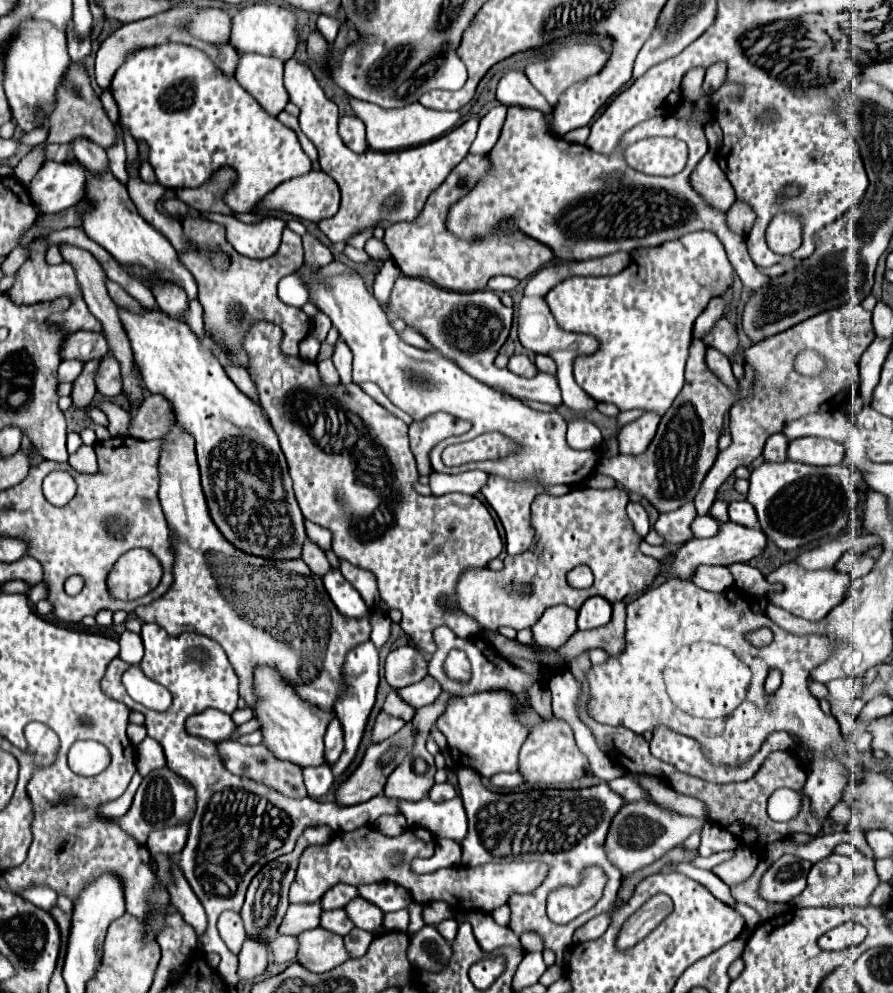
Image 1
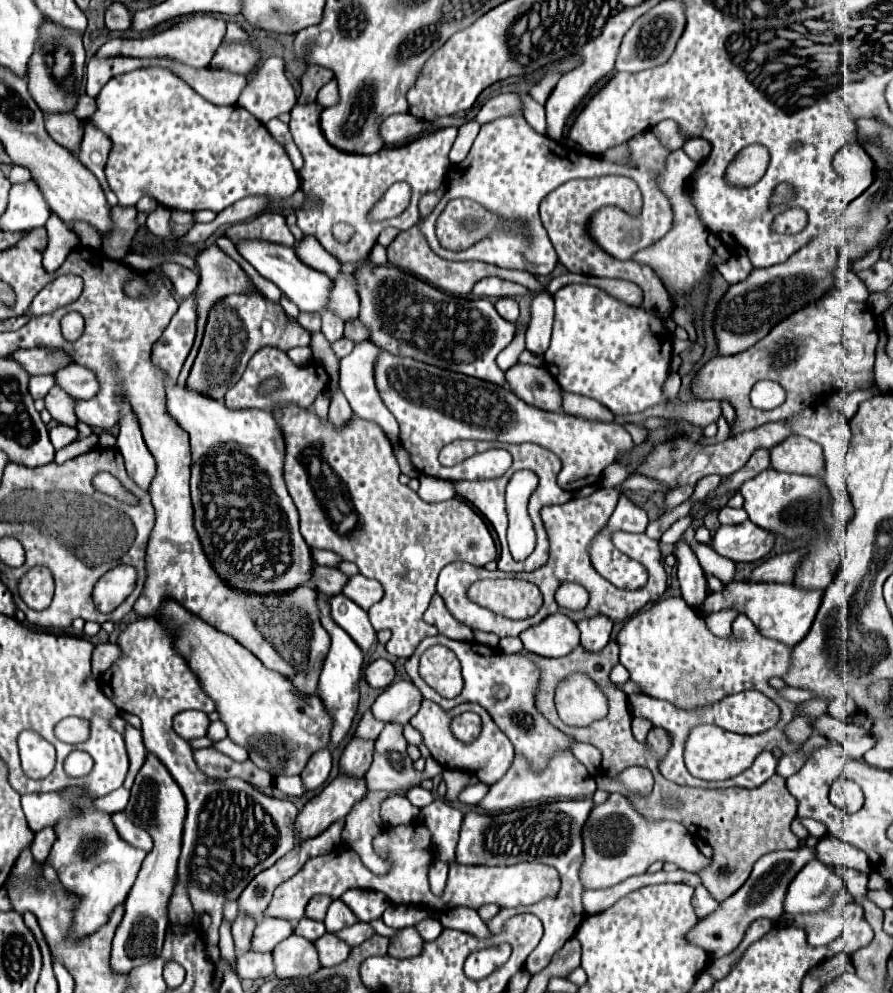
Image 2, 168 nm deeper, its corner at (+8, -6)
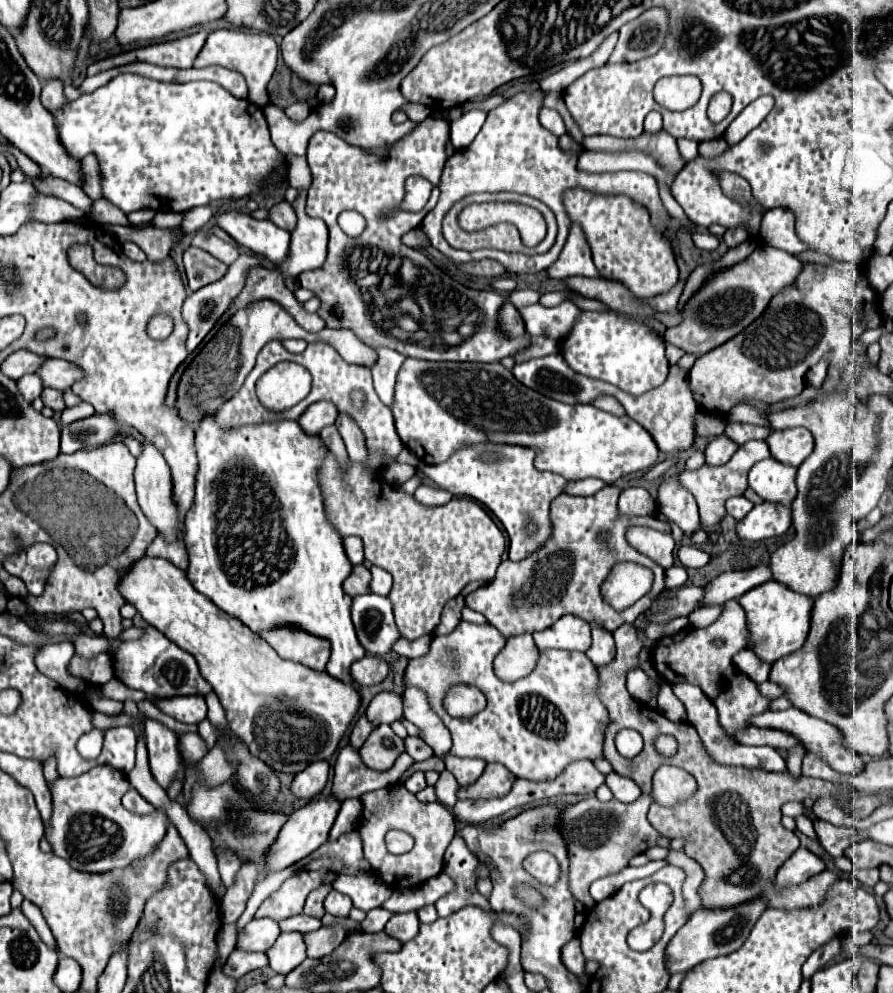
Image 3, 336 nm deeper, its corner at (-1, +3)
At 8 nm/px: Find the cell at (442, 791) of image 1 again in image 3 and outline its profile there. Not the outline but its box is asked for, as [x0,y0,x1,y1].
[404,771,426,793]

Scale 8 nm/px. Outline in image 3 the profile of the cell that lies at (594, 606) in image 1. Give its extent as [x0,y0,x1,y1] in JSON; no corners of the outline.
[586,623,614,665]

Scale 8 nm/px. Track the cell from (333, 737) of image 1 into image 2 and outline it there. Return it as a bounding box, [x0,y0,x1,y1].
[301,750,331,792]

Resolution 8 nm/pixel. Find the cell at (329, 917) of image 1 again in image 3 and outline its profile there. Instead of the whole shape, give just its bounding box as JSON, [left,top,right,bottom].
[280,915,322,933]

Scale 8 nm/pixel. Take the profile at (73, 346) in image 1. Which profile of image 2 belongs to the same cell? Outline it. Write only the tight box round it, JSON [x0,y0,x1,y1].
[11,348,71,376]

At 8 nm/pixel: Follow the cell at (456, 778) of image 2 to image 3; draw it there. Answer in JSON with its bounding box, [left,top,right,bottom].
[436,771,460,809]

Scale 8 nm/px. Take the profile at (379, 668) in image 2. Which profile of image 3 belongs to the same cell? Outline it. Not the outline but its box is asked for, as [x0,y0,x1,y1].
[352,655,390,685]

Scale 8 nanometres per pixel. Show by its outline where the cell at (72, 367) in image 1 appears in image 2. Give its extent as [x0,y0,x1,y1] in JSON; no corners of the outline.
[29,376,55,400]

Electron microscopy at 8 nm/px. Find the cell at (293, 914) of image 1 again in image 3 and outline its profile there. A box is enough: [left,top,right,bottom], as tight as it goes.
[238,919,280,951]

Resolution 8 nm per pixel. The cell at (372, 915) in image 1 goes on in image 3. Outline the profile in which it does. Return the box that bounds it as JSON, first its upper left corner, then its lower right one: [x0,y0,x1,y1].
[324,891,352,917]

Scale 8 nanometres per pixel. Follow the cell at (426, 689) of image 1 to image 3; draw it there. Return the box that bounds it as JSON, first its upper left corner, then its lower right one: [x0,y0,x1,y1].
[366,691,404,725]

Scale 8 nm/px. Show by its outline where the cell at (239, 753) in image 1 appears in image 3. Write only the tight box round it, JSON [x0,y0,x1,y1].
[180,733,208,765]

